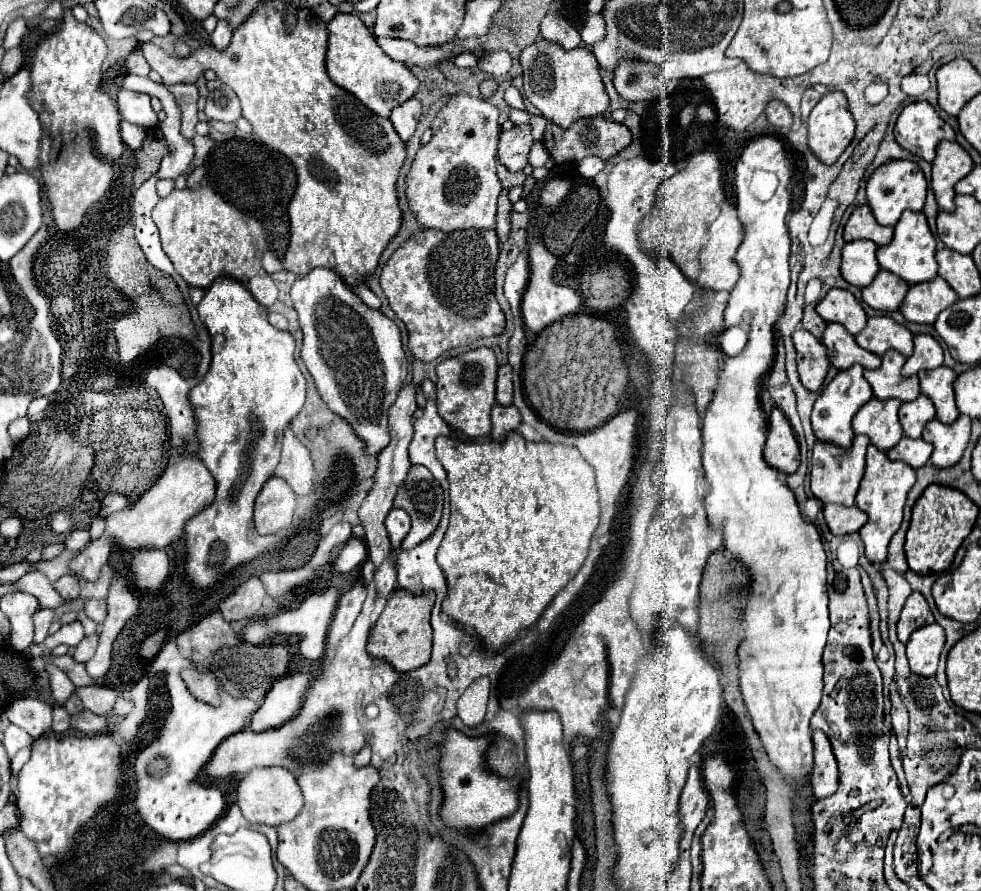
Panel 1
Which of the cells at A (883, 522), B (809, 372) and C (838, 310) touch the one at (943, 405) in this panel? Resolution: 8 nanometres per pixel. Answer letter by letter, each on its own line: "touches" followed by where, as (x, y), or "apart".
A: apart
B: apart
C: apart

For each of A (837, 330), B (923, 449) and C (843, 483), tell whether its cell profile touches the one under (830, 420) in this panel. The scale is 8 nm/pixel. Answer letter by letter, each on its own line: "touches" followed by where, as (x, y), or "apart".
A: touches (853, 364)
B: apart
C: touches (837, 445)

